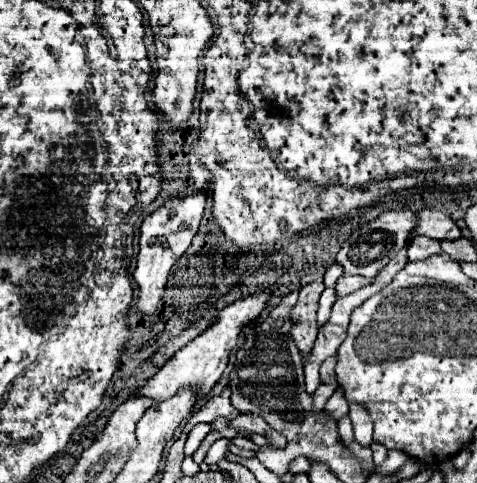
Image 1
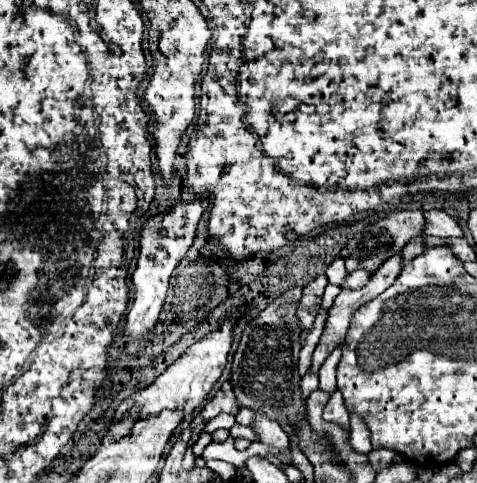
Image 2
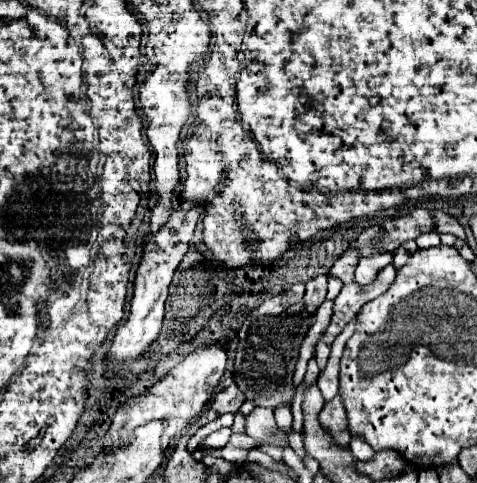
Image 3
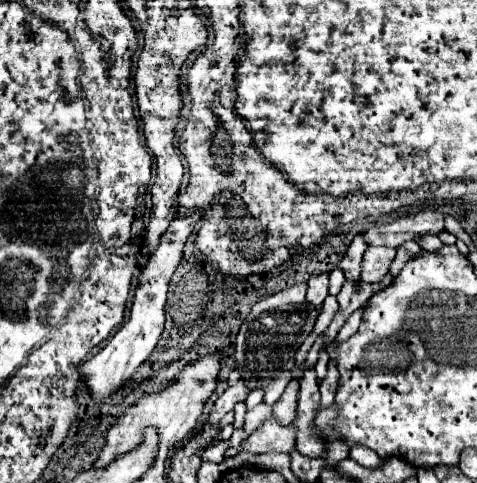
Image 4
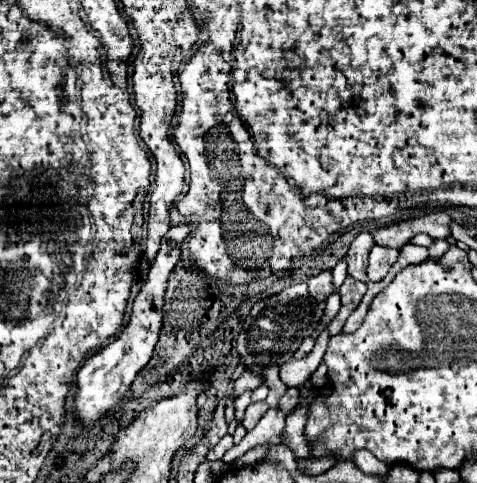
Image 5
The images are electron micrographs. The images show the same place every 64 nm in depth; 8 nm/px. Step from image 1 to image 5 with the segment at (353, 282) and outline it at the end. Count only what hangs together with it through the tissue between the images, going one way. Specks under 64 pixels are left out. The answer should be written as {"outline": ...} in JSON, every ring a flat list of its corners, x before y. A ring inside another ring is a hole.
{"outline":[[374,246,372,252,370,252,370,264,368,264,368,278,370,280,382,280,390,266,396,262,398,258,398,250,392,250,392,248,384,248,384,246]]}

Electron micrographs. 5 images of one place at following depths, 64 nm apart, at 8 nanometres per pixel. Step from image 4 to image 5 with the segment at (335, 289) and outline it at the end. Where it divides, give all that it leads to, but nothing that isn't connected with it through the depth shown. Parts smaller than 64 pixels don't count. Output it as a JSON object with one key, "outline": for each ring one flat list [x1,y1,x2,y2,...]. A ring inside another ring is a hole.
{"outline":[[342,258,334,268,332,268,332,274,334,274,334,286,340,288,340,284,346,280,348,276,348,264,346,264,346,258]]}

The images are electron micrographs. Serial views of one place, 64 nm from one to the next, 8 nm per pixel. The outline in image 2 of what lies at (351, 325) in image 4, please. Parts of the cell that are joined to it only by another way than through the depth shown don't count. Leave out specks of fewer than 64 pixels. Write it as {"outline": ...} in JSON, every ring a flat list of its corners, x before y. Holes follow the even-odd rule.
{"outline":[[340,344,330,356,328,360,322,364,318,376,320,376,320,390,324,390,326,394,334,394,338,388,336,388,336,368,338,368,338,362,340,362,340,356,342,356,342,348,344,344]]}

